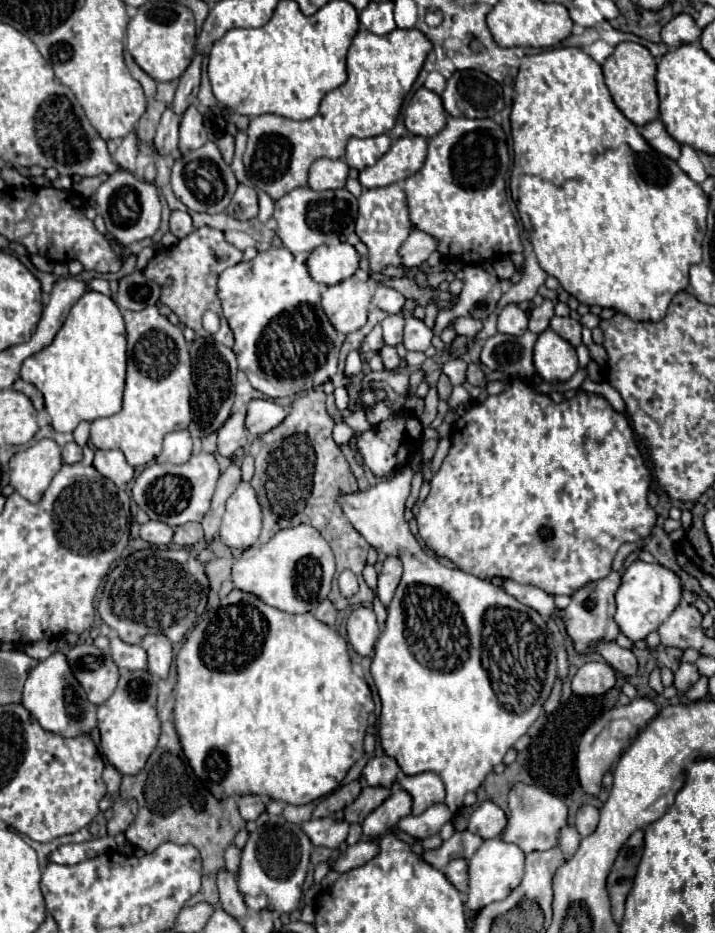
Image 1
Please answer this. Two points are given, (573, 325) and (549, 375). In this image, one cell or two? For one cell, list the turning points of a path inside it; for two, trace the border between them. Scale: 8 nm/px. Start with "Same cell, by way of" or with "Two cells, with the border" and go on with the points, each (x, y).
Two cells, with the border (549, 329), (553, 330), (554, 333), (559, 334), (559, 336), (561, 336), (563, 340), (569, 342), (569, 344), (573, 346), (573, 348), (575, 349)

